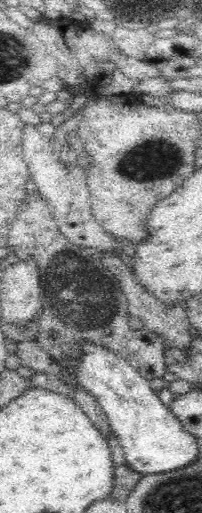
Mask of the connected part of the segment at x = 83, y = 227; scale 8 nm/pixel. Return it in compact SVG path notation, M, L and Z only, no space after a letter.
M27 125L23 130L21 149L23 149L23 161L27 163L29 179L36 184L38 188L36 192L52 207L53 218L56 220L61 234L77 246L111 251L116 255L117 238L109 234L94 219L90 205L89 187L85 182L83 169L77 165L63 167L59 162L59 153L53 152L52 143L31 125Z

